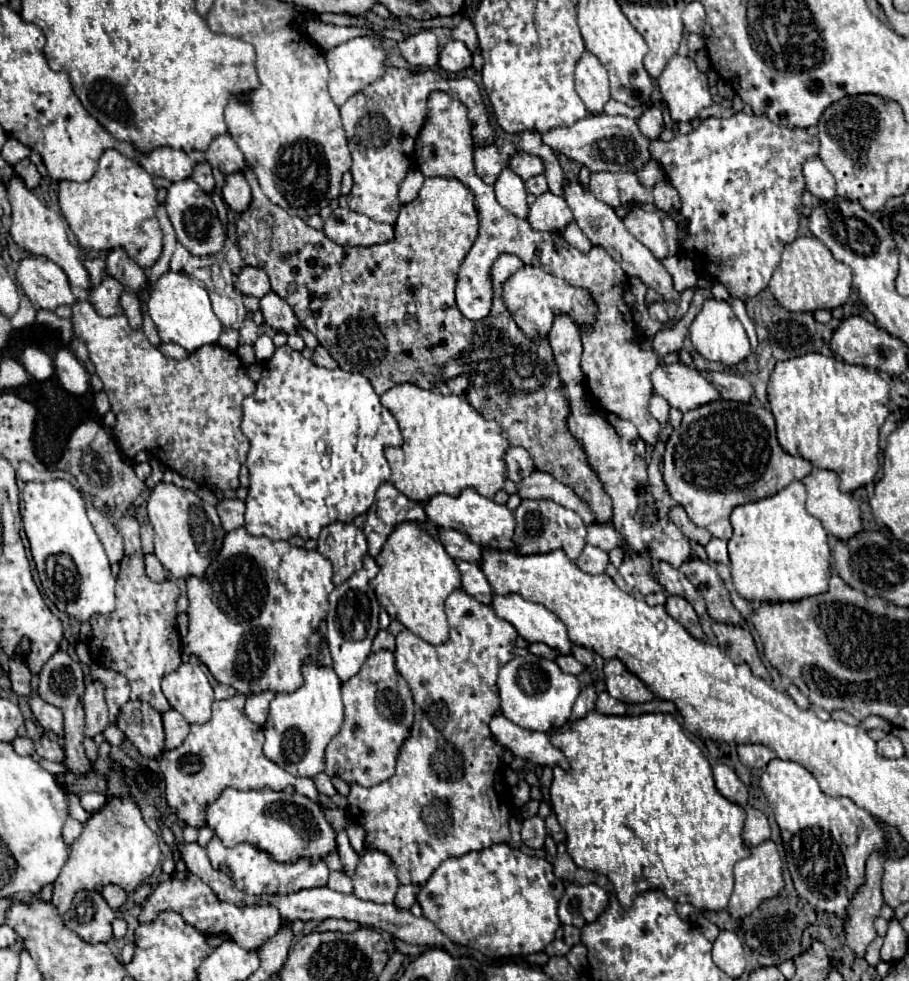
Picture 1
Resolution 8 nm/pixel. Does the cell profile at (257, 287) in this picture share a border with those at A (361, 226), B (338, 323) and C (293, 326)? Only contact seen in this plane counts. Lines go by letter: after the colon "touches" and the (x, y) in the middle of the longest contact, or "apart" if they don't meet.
A: apart
B: touches (264, 271)
C: touches (265, 294)

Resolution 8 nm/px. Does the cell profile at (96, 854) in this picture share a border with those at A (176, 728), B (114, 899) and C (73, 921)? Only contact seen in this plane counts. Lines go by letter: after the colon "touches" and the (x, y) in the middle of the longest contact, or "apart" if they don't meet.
A: apart
B: touches (119, 886)
C: touches (74, 896)

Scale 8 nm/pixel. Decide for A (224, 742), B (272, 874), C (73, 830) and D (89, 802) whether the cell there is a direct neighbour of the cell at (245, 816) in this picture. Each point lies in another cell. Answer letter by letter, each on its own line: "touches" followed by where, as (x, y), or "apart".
A: touches (238, 789)
B: touches (266, 852)
C: apart
D: apart

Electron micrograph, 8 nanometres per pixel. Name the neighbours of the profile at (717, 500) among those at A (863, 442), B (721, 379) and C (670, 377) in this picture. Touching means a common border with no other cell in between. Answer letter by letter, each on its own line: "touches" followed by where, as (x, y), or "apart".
A: touches (781, 445)
B: touches (736, 401)
C: touches (701, 405)

